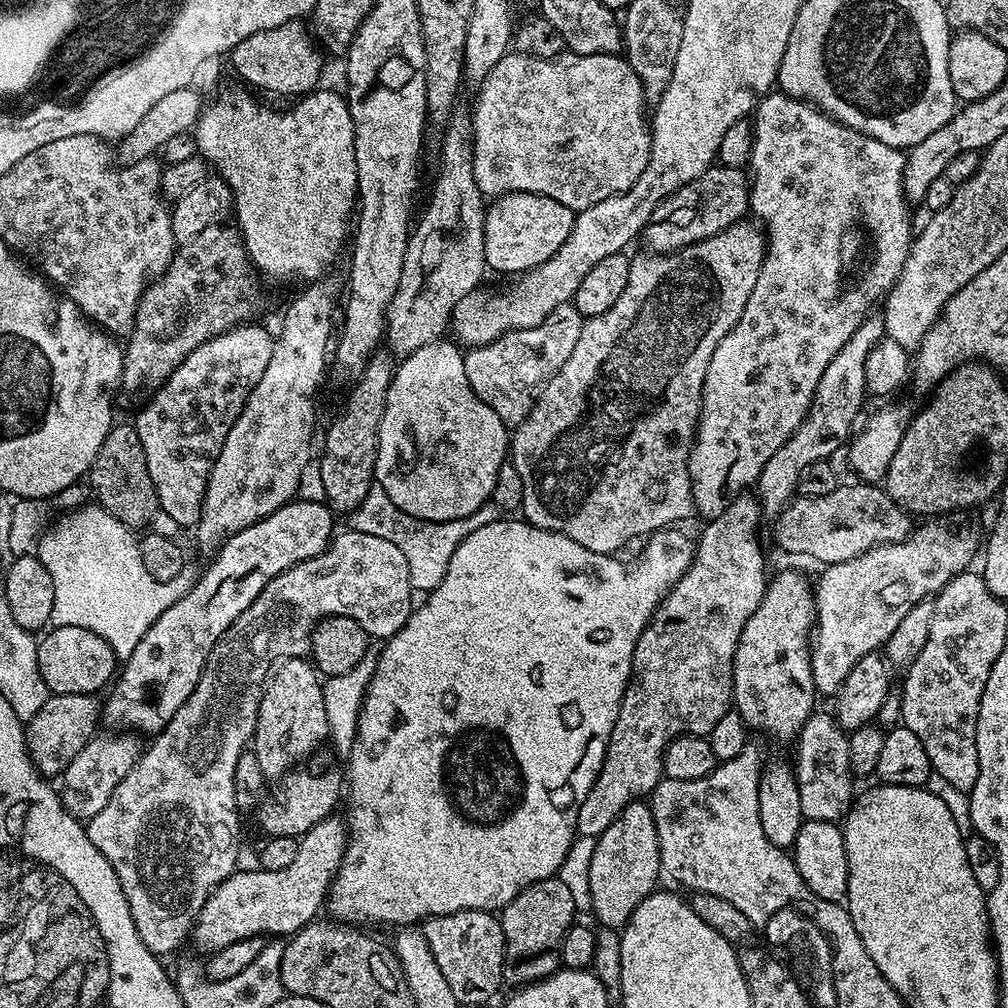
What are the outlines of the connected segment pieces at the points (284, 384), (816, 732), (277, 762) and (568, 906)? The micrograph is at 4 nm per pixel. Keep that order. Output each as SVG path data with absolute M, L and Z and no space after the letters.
M321 278L315 282L309 283L308 288L301 296L296 296L288 304L288 309L284 312L284 321L280 324L280 336L275 337L276 345L274 346L274 354L270 354L270 366L266 366L266 370L262 374L262 378L258 378L258 386L254 386L254 390L246 398L242 414L238 414L238 418L234 422L234 426L230 426L230 434L226 434L226 442L222 442L222 450L218 454L218 458L212 464L212 471L208 474L208 485L206 486L206 494L202 502L202 510L200 511L200 521L194 525L196 532L196 540L204 548L215 550L220 547L224 541L229 540L238 530L246 530L246 526L250 526L254 522L258 522L262 518L266 518L270 514L274 514L274 510L278 510L282 505L288 503L297 495L299 490L299 478L302 477L302 470L306 468L308 460L313 459L312 452L312 435L316 432L316 404L312 399L316 396L316 391L320 388L320 383L324 380L324 359L330 356L330 341L334 336L334 324L332 328L332 315L337 315L338 300L336 304L336 284L329 278Z
M813 711L800 728L800 735L794 740L796 744L794 771L802 798L802 810L805 814L832 814L828 812L844 814L854 803L854 791L852 792L854 773L850 766L848 733L841 728L835 715L828 713L827 716L820 711Z
M285 658L275 665L261 693L258 706L258 720L254 726L250 750L262 766L266 778L279 778L297 767L299 760L304 760L320 743L329 739L326 708L323 706L323 683L315 667L304 658Z
M559 875L551 876L545 880L539 880L534 882L530 886L526 886L521 890L511 902L505 908L499 909L498 919L502 926L502 934L504 935L504 978L509 985L512 986L523 986L526 984L532 984L535 980L544 980L548 976L551 976L553 972L557 971L561 967L560 963L560 943L562 938L566 934L566 930L571 926L572 923L577 919L578 913L574 906L574 894L570 894L570 889L566 886L566 882L562 882Z

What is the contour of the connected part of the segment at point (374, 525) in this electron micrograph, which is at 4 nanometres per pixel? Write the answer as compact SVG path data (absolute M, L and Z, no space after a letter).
M374 486L347 517L347 527L354 532L374 534L378 538L386 538L386 542L394 542L394 546L398 546L398 550L402 550L402 554L406 557L406 566L410 566L412 587L429 593L442 582L446 566L450 566L450 558L454 558L454 550L458 550L460 543L470 534L474 534L478 526L486 526L497 518L498 509L491 502L483 504L481 508L474 510L474 514L461 520L434 522L414 518L406 514L406 510L398 510L398 506L390 502L390 494L386 494L386 490Z

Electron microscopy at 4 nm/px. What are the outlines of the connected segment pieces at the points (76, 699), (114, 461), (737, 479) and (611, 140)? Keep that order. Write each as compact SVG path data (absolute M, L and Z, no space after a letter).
M62 694L49 695L47 702L27 721L24 729L24 741L28 743L28 756L37 772L45 778L59 777L78 758L78 750L88 745L97 735L96 723L102 720L102 704L95 695Z
M113 423L112 429L106 434L106 438L94 458L90 469L91 476L92 488L96 491L97 498L100 499L97 500L99 507L104 508L110 514L114 514L114 518L118 518L118 522L122 522L127 528L139 530L143 524L151 522L152 515L157 515L160 503L156 497L154 482L150 482L150 470L146 470L146 454L142 450L142 442L138 438L138 430L131 423Z
M779 90L769 92L756 105L751 125L752 159L748 206L751 215L753 217L756 215L755 219L766 229L766 251L758 274L758 282L754 282L754 290L750 290L750 298L740 311L738 322L729 330L726 338L718 342L718 350L714 350L714 358L710 358L710 366L706 366L706 382L702 386L700 396L700 420L696 423L696 439L692 442L692 453L688 455L688 469L692 479L692 502L695 511L701 512L705 521L718 518L718 514L722 514L722 510L728 508L728 503L737 495L738 490L751 489L760 479L762 466L766 466L766 462L770 462L770 457L790 439L794 430L798 430L814 398L818 378L822 378L826 366L830 366L830 358L834 358L834 354L838 354L838 350L846 346L850 334L854 334L854 330L862 326L862 322L873 311L872 304L879 305L896 285L896 279L902 274L902 266L906 262L914 239L912 216L908 213L910 201L904 196L905 153L901 149L886 146L886 142L878 142L878 138L870 138L850 126L839 124L833 116L828 116L814 105L787 96L785 92Z
M509 54L490 70L490 74L479 85L480 94L476 98L476 106L472 111L472 169L474 170L474 182L478 182L478 190L486 198L505 196L511 192L529 192L530 194L542 194L546 198L554 198L554 202L562 202L562 206L571 208L573 213L586 210L594 206L594 202L602 202L602 198L610 198L630 190L634 182L638 182L638 174L646 170L646 162L650 158L650 146L652 145L652 133L646 123L644 107L646 101L642 82L638 74L628 65L623 55L617 54L561 54L554 60L539 60L537 56L523 54Z

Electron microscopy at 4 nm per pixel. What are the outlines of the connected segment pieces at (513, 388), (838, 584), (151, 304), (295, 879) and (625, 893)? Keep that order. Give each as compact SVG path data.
M569 302L555 308L536 326L503 332L486 346L467 349L464 352L466 378L470 378L474 394L478 394L478 398L482 398L482 402L486 402L486 406L490 406L490 410L494 410L504 424L521 424L532 409L534 393L547 384L566 358L570 358L570 350L574 350L574 342L578 342L583 325L580 312L575 304Z
M924 522L915 530L909 532L905 540L899 540L893 544L879 544L877 548L866 550L866 554L862 554L858 558L850 558L850 562L838 562L837 564L827 565L823 569L824 572L820 576L820 581L815 581L814 591L816 594L816 627L814 629L814 639L811 641L812 649L812 673L814 674L814 682L816 683L817 693L828 695L828 698L835 697L836 691L842 686L842 682L846 682L846 674L850 674L850 670L854 670L854 666L866 654L883 649L884 643L890 638L890 634L894 634L894 630L898 626L898 622L902 622L902 618L906 618L906 614L910 614L910 610L918 602L929 599L933 594L940 591L946 586L946 582L950 582L950 578L954 578L958 573L965 571L969 567L968 564L972 560L972 555L977 555L978 544L975 544L970 537L964 532L955 532L952 528L940 524L944 522Z
M217 222L206 226L198 238L183 241L172 255L172 265L145 288L140 305L136 307L136 323L126 336L128 348L126 344L123 349L124 369L120 375L123 391L155 392L191 352L202 346L202 342L240 324L255 321L264 308L264 296L256 276L258 272L248 257L245 237L235 227L227 228L224 222Z
M333 814L319 820L310 831L299 837L298 855L294 857L294 862L290 862L290 866L286 866L286 870L266 870L262 867L257 867L256 872L237 870L222 881L210 894L210 898L206 898L202 910L196 916L196 923L192 925L190 933L191 943L196 943L205 954L213 954L232 942L239 942L251 936L291 937L299 928L305 928L311 920L317 919L325 907L328 889L332 887L332 880L336 877L336 871L340 869L344 857L344 849L348 846L346 824L341 817L339 820L338 816Z
M638 799L627 804L622 814L618 814L604 833L596 837L594 858L590 858L591 915L596 915L597 920L608 927L605 929L623 929L636 907L650 893L657 891L656 879L659 876L662 876L660 847L652 806Z

